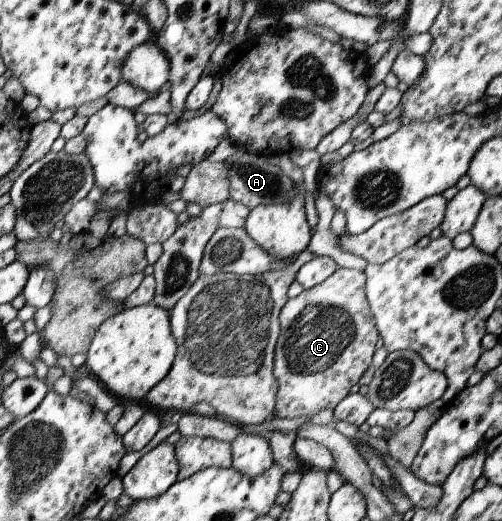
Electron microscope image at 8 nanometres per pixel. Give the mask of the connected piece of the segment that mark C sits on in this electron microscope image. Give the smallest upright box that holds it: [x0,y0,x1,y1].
[273,268,379,417]

